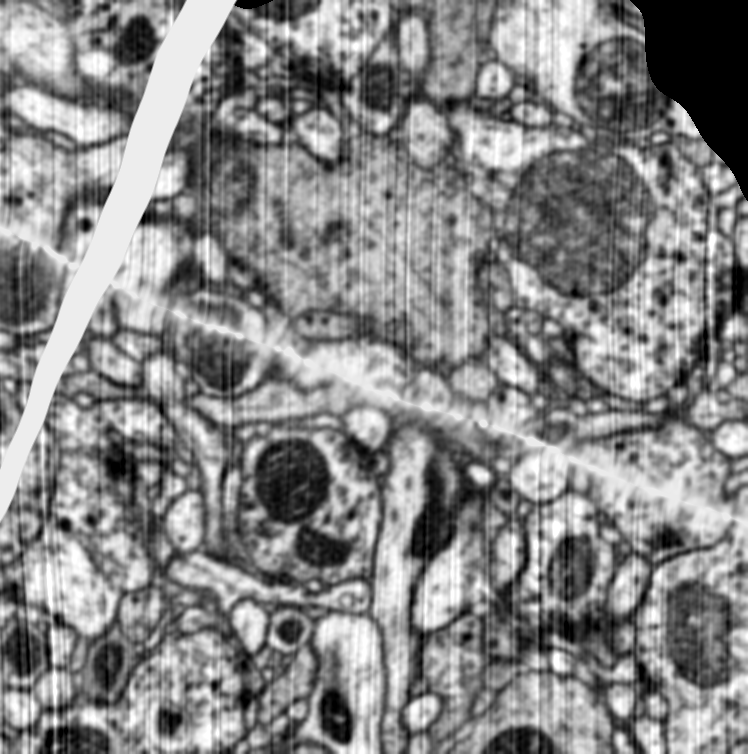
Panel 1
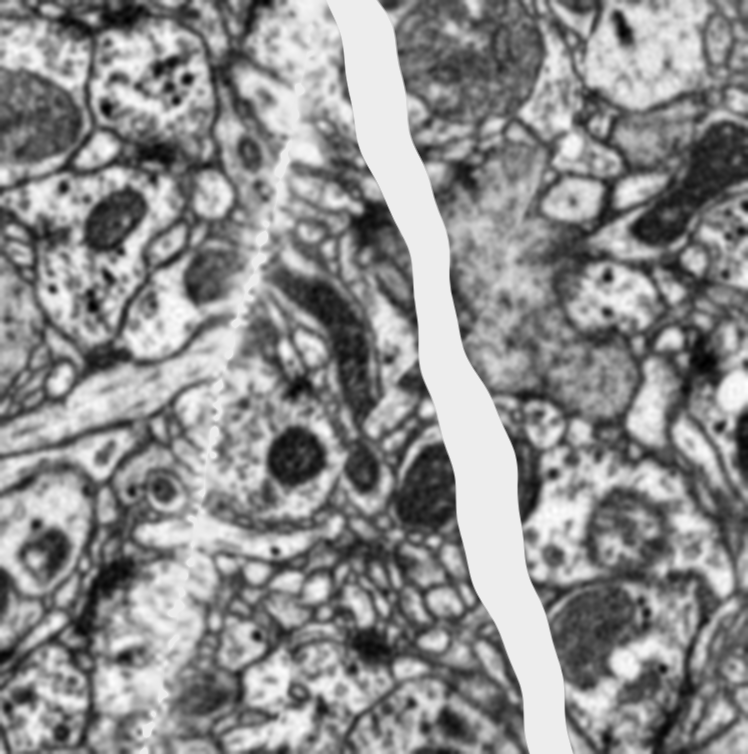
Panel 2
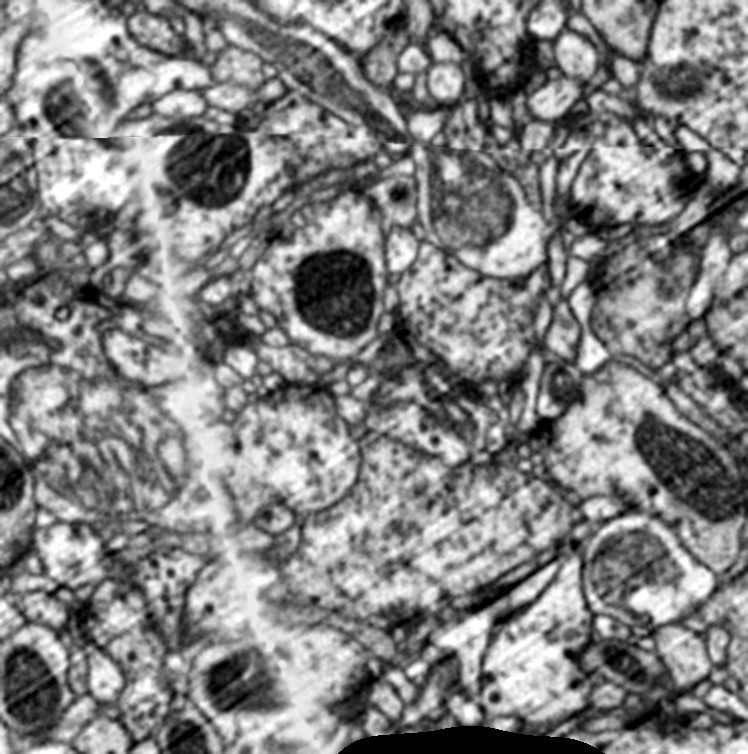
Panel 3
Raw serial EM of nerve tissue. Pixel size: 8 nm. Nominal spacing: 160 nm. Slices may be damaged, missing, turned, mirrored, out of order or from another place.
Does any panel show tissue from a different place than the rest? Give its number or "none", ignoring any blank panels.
none

